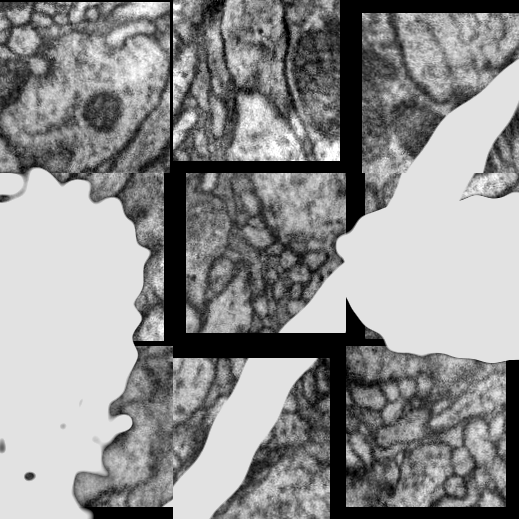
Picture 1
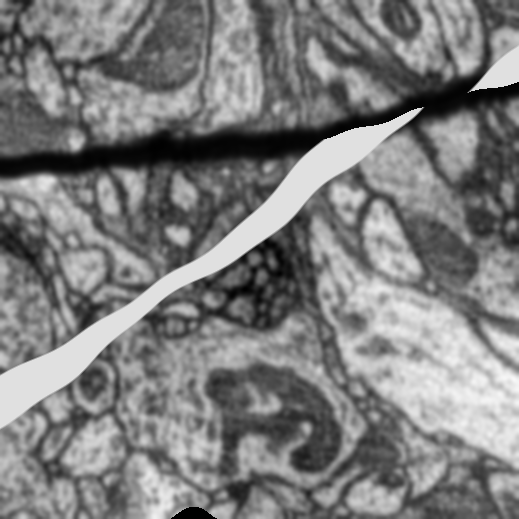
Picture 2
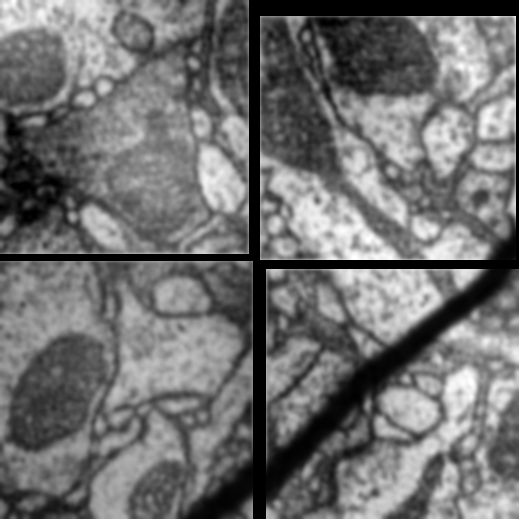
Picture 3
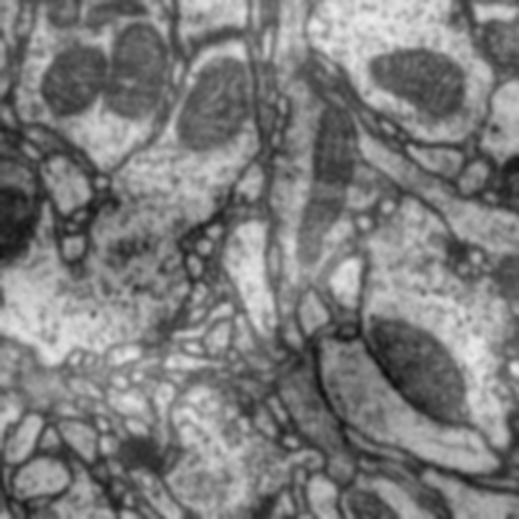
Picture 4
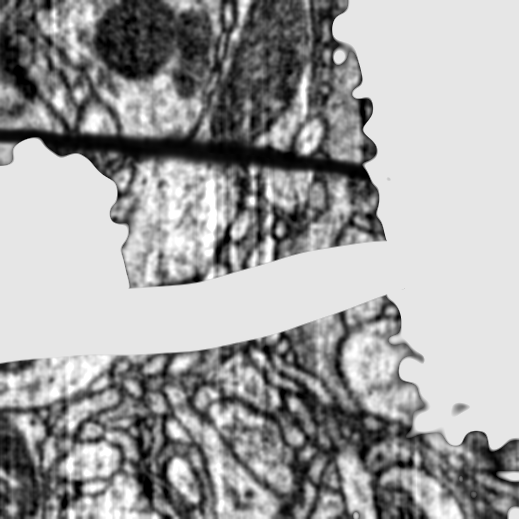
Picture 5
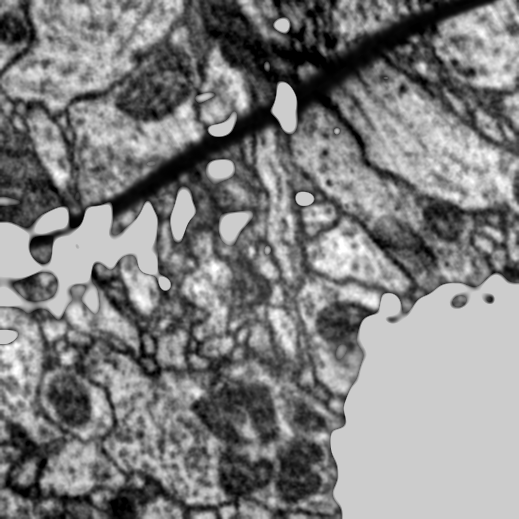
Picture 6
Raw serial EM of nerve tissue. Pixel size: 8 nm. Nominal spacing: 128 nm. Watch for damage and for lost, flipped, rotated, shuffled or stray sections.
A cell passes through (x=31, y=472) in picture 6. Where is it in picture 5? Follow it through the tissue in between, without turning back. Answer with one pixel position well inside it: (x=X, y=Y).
(x=80, y=412)

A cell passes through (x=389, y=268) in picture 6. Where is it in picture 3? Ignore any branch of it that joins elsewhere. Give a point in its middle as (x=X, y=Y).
(x=102, y=229)

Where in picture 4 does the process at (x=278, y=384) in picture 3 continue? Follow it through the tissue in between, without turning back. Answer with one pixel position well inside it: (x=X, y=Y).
(x=322, y=494)

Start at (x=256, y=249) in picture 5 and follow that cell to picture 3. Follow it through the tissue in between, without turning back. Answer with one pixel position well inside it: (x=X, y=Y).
(x=282, y=297)

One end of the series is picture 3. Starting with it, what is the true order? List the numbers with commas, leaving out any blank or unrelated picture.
3, 5, 4, 1, 2, 6

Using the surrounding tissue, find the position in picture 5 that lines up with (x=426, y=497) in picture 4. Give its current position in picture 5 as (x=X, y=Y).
(x=461, y=507)

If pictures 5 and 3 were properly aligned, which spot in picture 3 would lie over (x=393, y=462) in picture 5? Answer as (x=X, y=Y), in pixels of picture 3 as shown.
(x=160, y=448)

